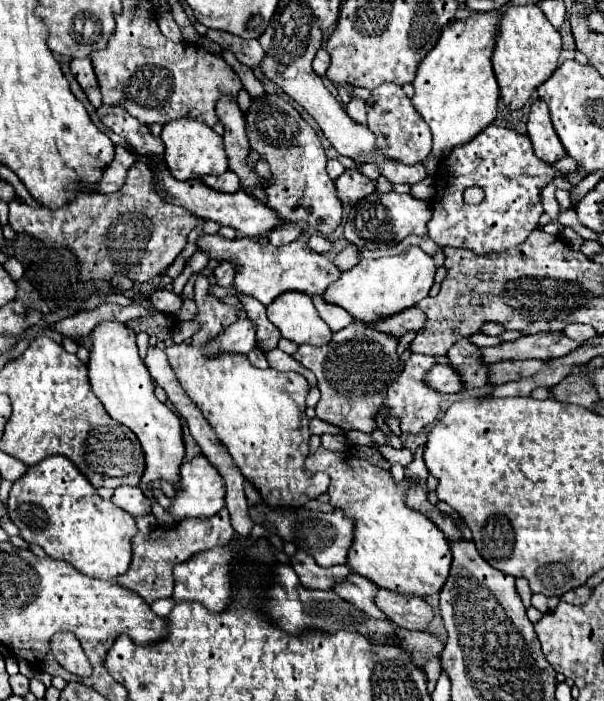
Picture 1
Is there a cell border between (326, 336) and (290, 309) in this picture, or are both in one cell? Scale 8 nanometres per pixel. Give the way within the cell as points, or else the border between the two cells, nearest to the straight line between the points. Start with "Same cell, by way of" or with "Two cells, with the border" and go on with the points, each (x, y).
Same cell, by way of (307, 322)

